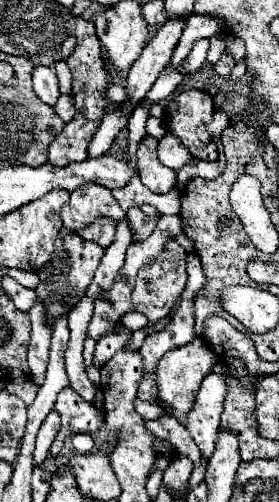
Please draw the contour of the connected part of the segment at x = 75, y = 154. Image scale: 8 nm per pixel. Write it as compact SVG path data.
M76 19L76 51L72 59L68 61L68 67L72 69L72 97L74 97L74 107L76 107L76 117L64 125L64 131L52 141L50 151L48 151L48 161L52 165L68 165L74 161L84 161L88 159L88 145L98 131L104 109L110 105L106 99L106 91L110 87L110 75L104 65L102 57L102 47L96 35L96 29L92 23L84 19Z

